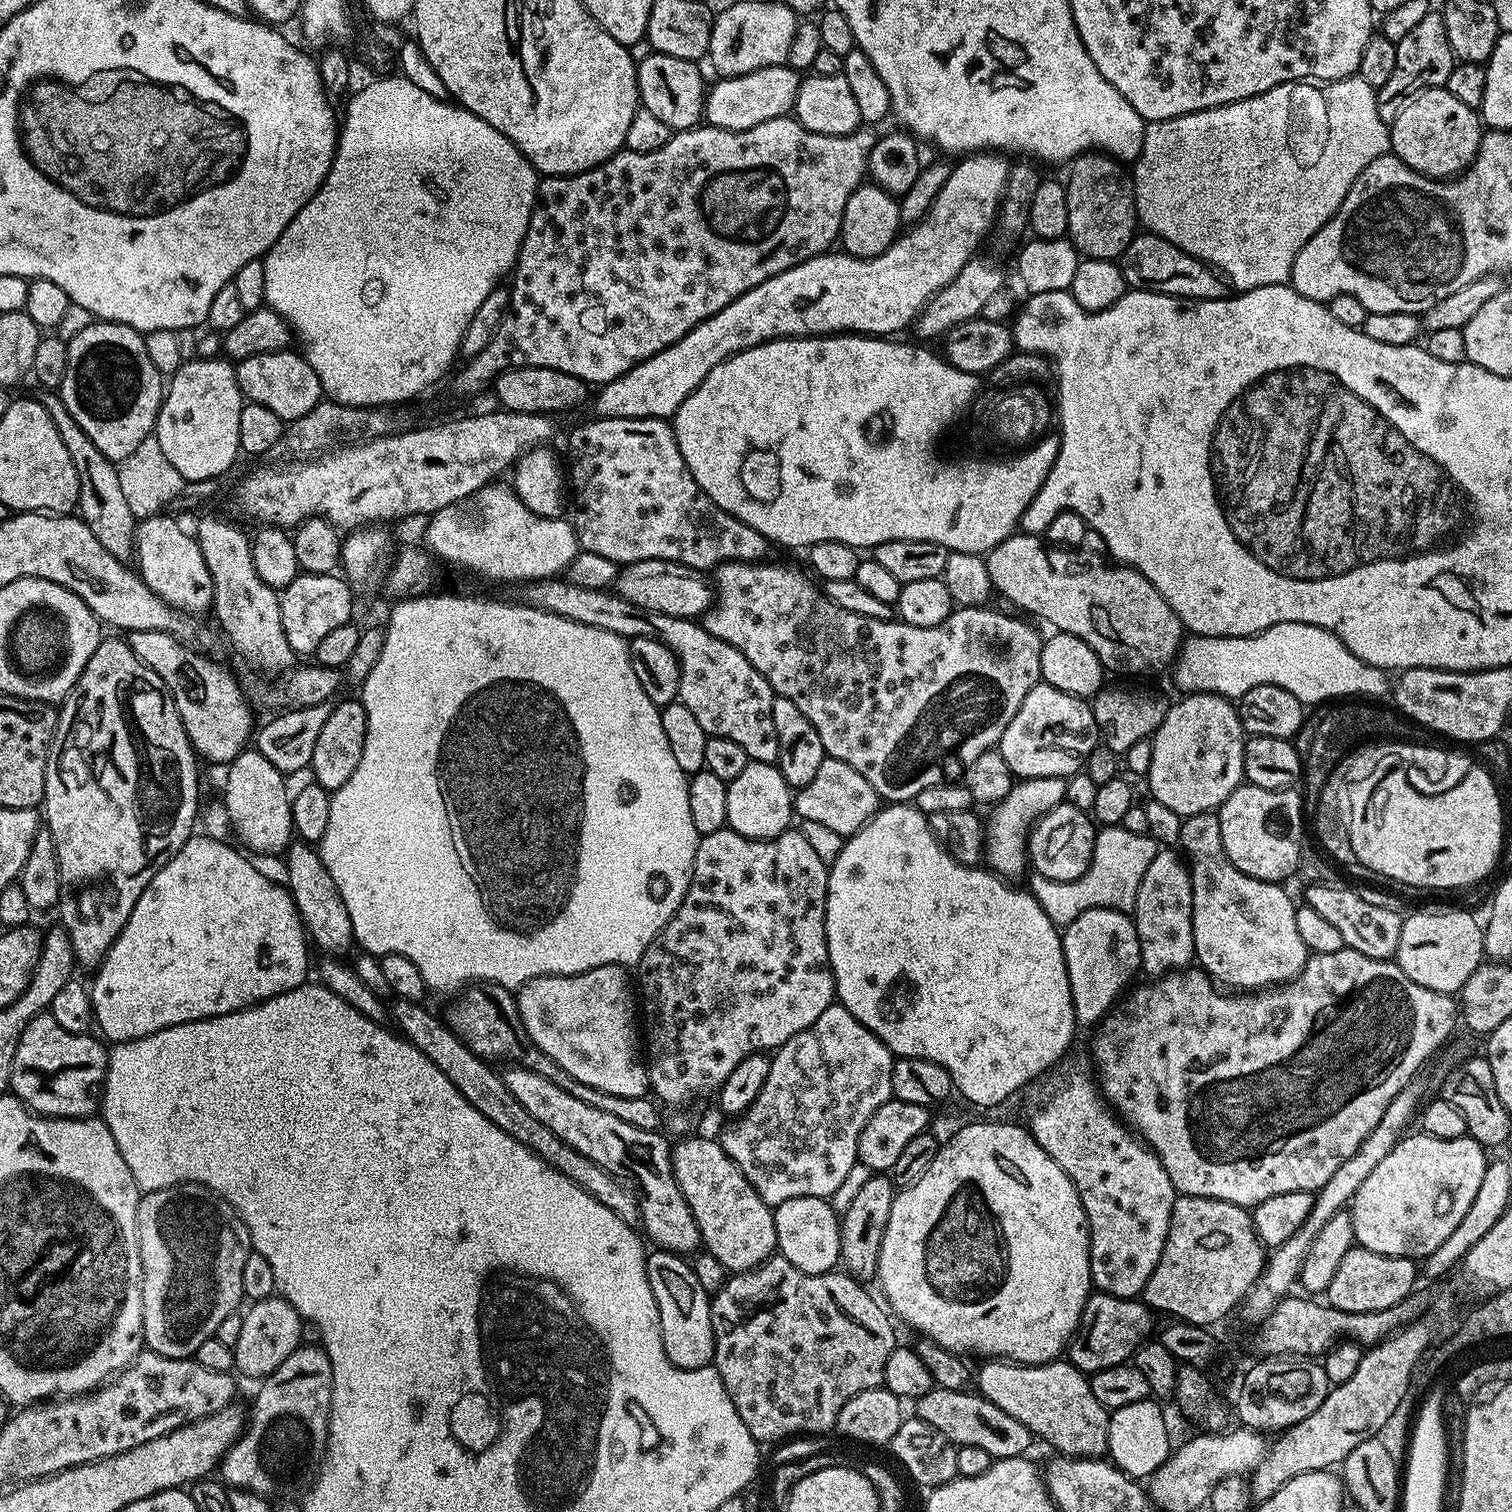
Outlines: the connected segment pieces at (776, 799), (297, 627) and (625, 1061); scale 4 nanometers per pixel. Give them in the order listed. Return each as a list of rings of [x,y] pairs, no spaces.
[[[749,762],[746,770],[738,774],[727,784],[726,814],[728,815],[727,827],[744,836],[748,840],[773,840],[783,832],[789,831],[791,820],[794,820],[794,792],[789,788],[786,778],[780,773],[776,764],[758,764]]]
[[[307,574],[297,575],[294,582],[290,582],[290,586],[283,589],[279,593],[280,609],[282,610],[282,626],[286,630],[286,642],[290,642],[293,653],[311,657],[334,630],[338,630],[338,626],[349,623],[352,617],[352,595],[353,589],[348,581],[336,574],[327,576],[310,576]]]
[[[607,964],[592,968],[589,972],[579,972],[577,976],[539,976],[538,979],[532,980],[531,983],[519,989],[516,996],[516,1009],[520,1011],[520,1020],[530,1034],[534,1046],[538,1046],[538,1050],[542,1050],[550,1058],[554,1058],[554,1062],[558,1062],[558,1066],[562,1066],[562,1070],[566,1070],[566,1074],[578,1078],[578,1082],[582,1082],[586,1086],[594,1086],[598,1090],[609,1092],[615,1096],[642,1096],[649,1091],[650,1085],[645,1061],[643,1059],[640,1061],[640,1040],[636,1037],[635,1030],[632,1029],[632,984],[628,981],[628,972],[627,967]]]

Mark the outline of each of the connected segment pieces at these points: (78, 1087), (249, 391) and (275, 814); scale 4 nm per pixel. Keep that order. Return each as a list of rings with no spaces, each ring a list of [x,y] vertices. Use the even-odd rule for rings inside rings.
[[[50,1014],[33,1016],[20,1033],[20,1039],[16,1041],[16,1046],[12,1052],[12,1071],[10,1073],[10,1088],[15,1095],[19,1096],[25,1104],[34,1112],[47,1114],[53,1118],[64,1118],[69,1115],[68,1108],[62,1101],[56,1100],[52,1092],[69,1092],[76,1096],[79,1092],[84,1092],[87,1088],[103,1085],[108,1075],[109,1049],[104,1049],[103,1039],[95,1040],[95,1035],[82,1032],[71,1032],[62,1026]]]
[[[260,352],[257,356],[239,361],[235,370],[238,386],[251,403],[274,410],[274,414],[286,422],[295,422],[316,411],[322,400],[322,389],[307,359],[303,355],[290,353]]]
[[[245,750],[227,767],[228,785],[224,790],[223,805],[231,825],[256,852],[280,852],[287,849],[294,836],[292,800],[284,785],[285,773],[276,769],[274,762],[262,758],[255,750]]]

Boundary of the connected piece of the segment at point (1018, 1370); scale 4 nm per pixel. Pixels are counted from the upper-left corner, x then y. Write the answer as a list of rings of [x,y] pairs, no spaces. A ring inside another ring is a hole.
[[[996,1358],[984,1362],[980,1368],[979,1395],[1000,1407],[1010,1418],[1016,1419],[1033,1437],[1041,1436],[1052,1448],[1057,1448],[1064,1458],[1092,1458],[1103,1453],[1108,1439],[1109,1409],[1103,1408],[1094,1398],[1085,1373],[1080,1372],[1067,1359],[1057,1358],[1050,1364],[1021,1366],[1015,1362],[1005,1362]]]

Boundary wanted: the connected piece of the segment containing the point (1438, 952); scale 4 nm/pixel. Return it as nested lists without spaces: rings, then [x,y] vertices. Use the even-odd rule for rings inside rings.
[[[1416,912],[1403,917],[1395,963],[1418,986],[1432,992],[1459,993],[1464,983],[1480,967],[1484,955],[1484,930],[1468,912]]]

